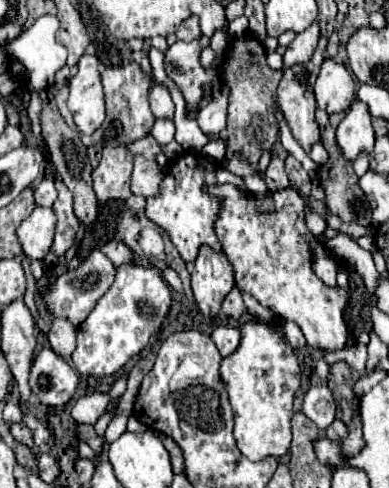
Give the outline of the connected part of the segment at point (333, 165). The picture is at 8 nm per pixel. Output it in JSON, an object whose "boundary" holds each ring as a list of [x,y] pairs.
{"boundary":[[[334,113],[334,115],[330,115],[328,125],[322,129],[322,145],[324,145],[324,149],[326,149],[328,155],[330,155],[330,159],[328,159],[328,163],[326,163],[326,171],[322,171],[324,175],[322,175],[322,179],[320,179],[320,185],[322,185],[324,193],[326,193],[324,203],[326,203],[328,211],[330,211],[332,215],[340,217],[342,221],[346,221],[346,223],[354,221],[354,223],[360,223],[360,225],[368,227],[368,225],[372,223],[370,203],[368,203],[368,199],[364,197],[364,191],[358,187],[358,177],[356,177],[356,173],[352,171],[352,163],[350,163],[348,159],[344,159],[344,155],[338,151],[338,145],[336,145],[336,139],[334,139],[334,131],[336,131],[336,127],[338,127],[338,123],[340,123],[342,119],[344,119],[344,113]]]}

